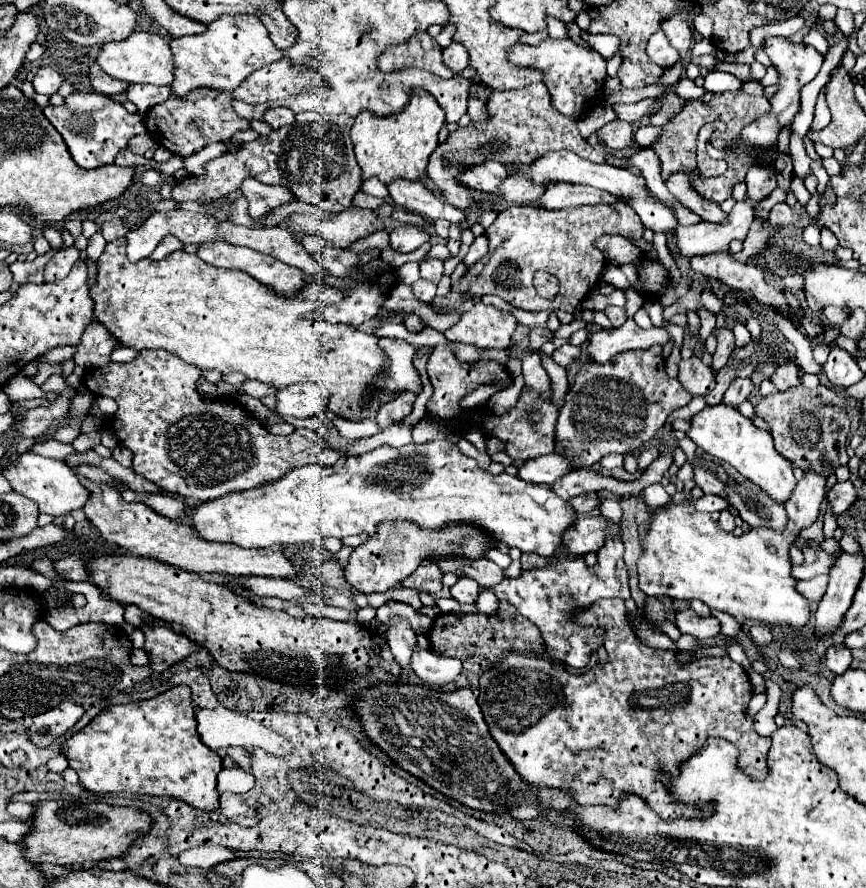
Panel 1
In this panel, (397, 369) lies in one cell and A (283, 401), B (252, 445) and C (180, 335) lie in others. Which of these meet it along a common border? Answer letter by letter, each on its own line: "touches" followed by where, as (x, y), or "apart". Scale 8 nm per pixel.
A: apart
B: apart
C: touches (383, 351)

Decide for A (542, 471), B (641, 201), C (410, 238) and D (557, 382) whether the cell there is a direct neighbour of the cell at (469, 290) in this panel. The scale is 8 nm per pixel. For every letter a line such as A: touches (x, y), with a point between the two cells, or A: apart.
A: apart
B: touches (635, 211)
C: apart
D: apart

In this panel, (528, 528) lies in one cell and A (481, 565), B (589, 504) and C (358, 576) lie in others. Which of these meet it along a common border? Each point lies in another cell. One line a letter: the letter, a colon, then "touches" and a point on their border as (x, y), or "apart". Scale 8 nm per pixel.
A: apart
B: touches (572, 507)
C: touches (434, 528)

